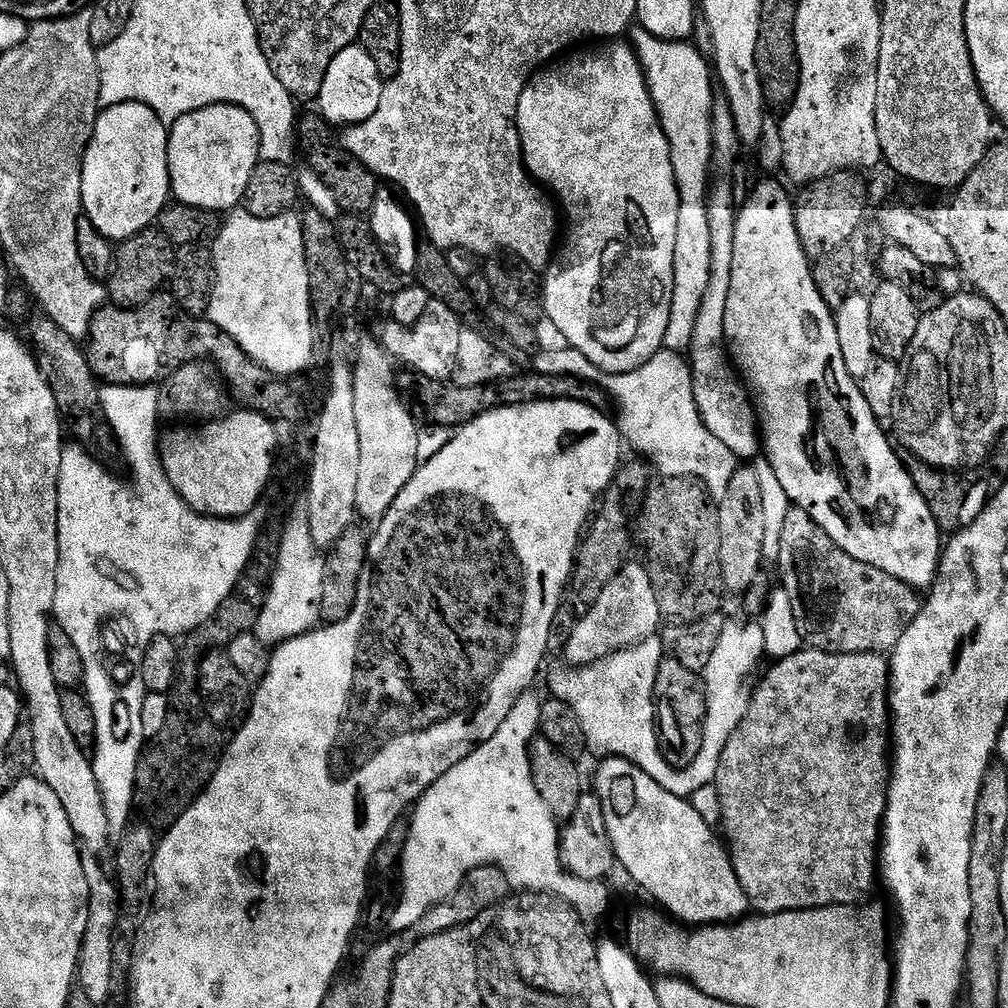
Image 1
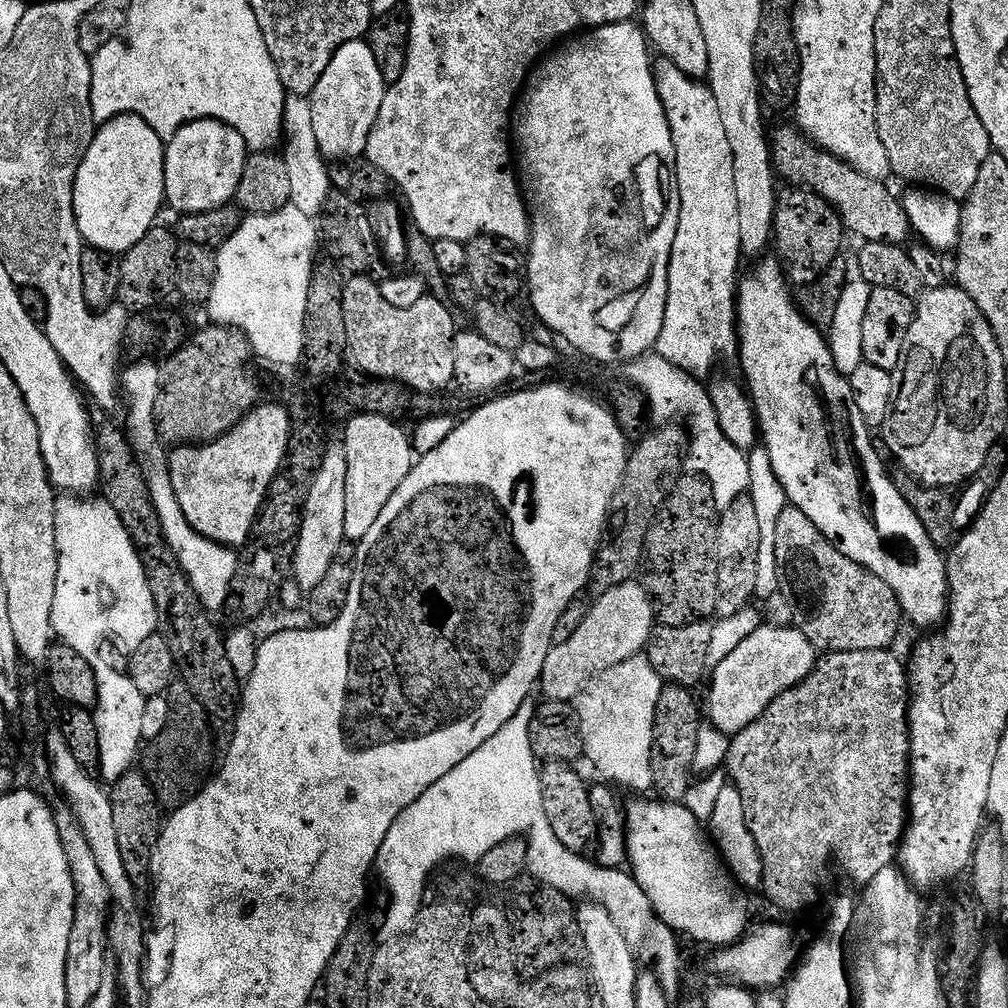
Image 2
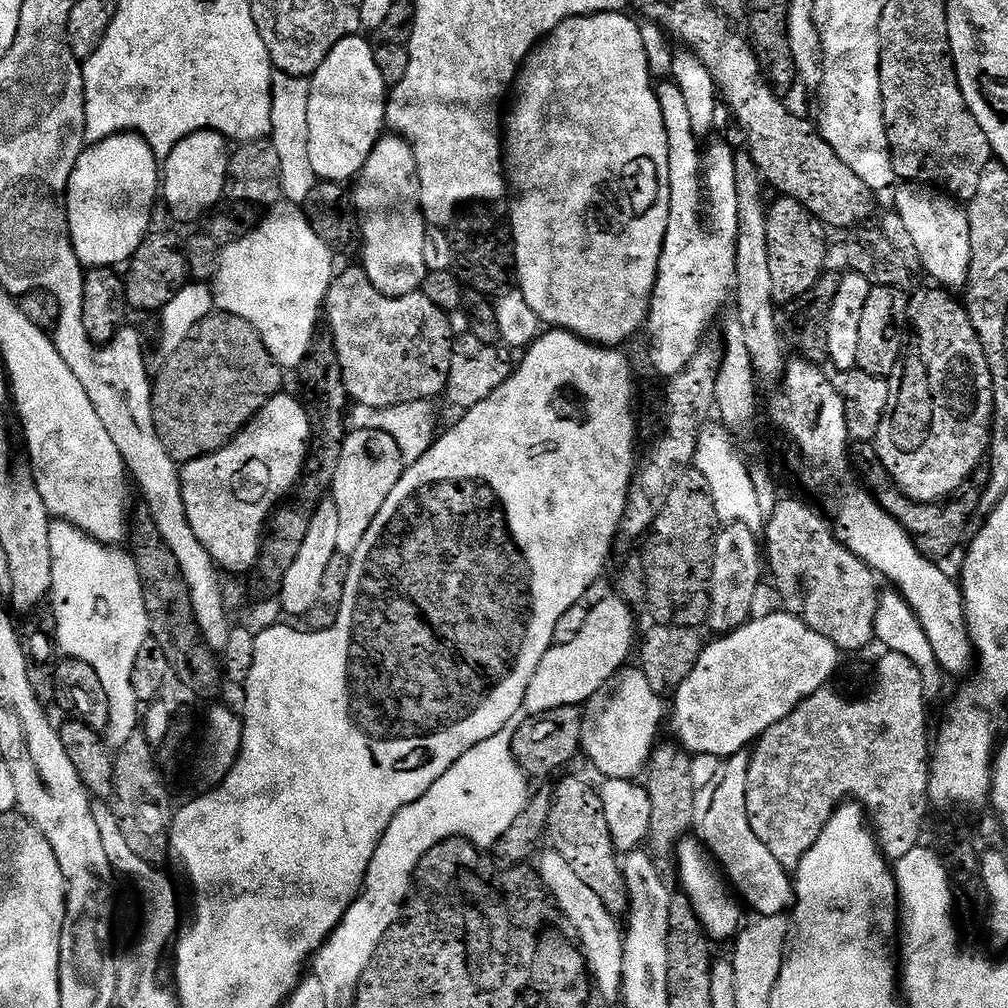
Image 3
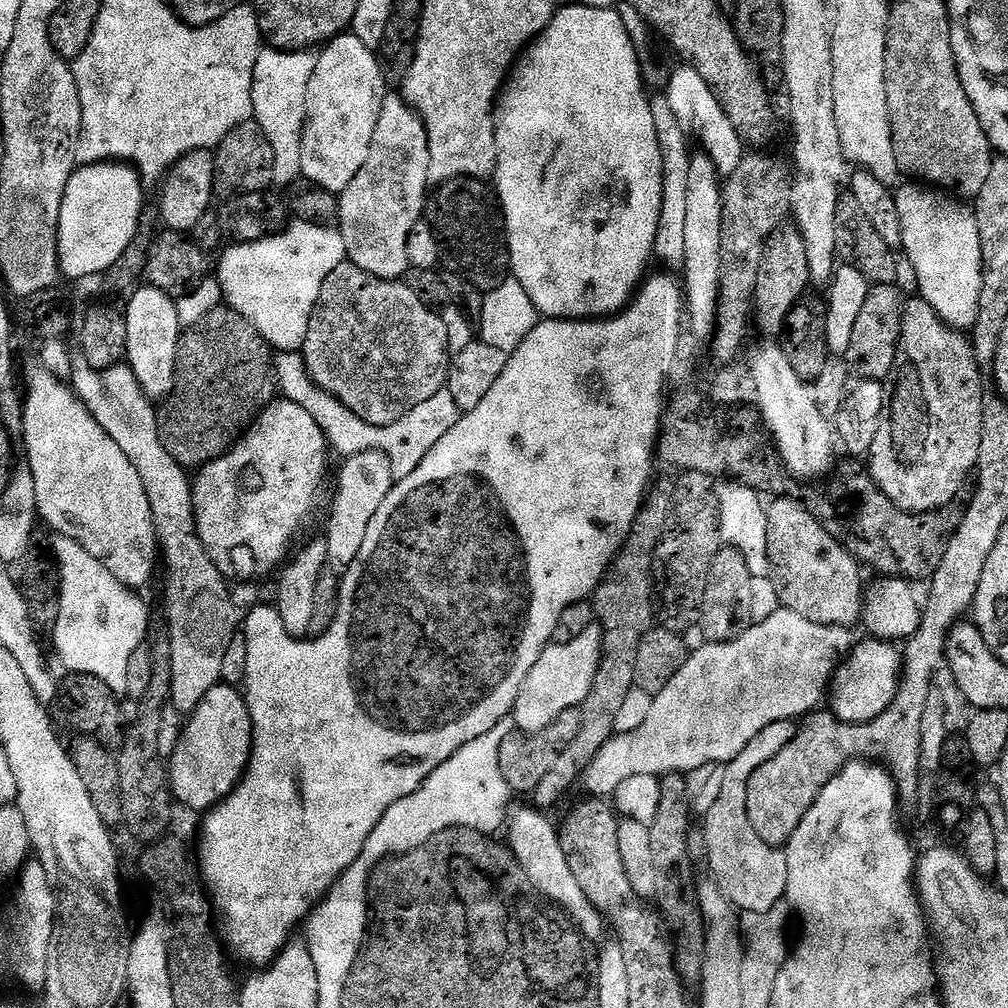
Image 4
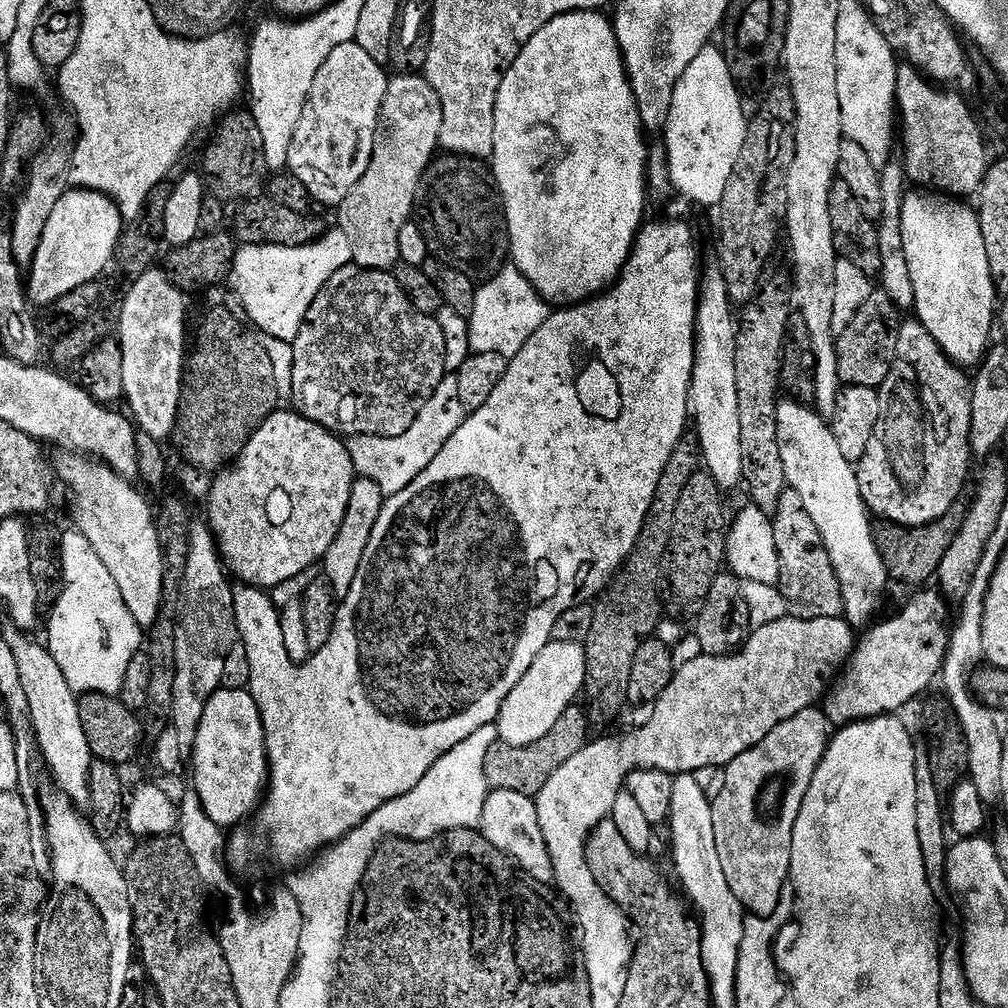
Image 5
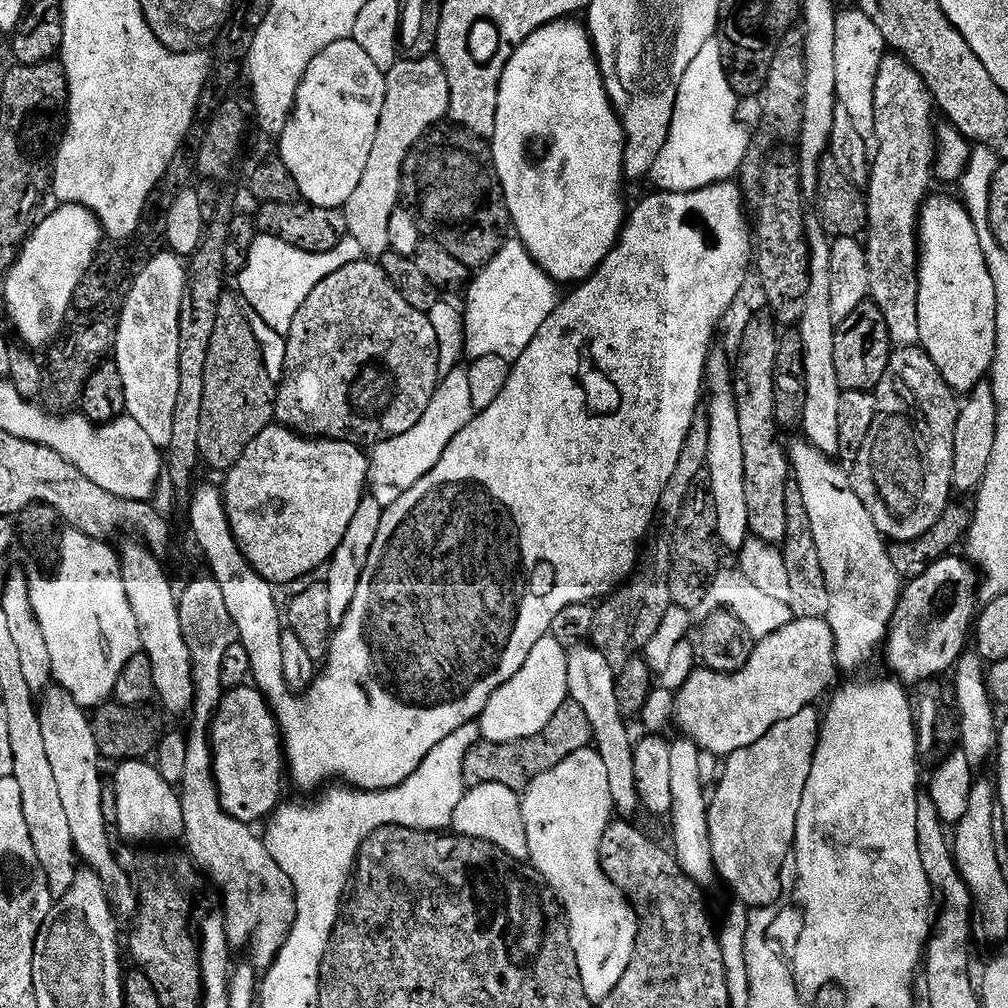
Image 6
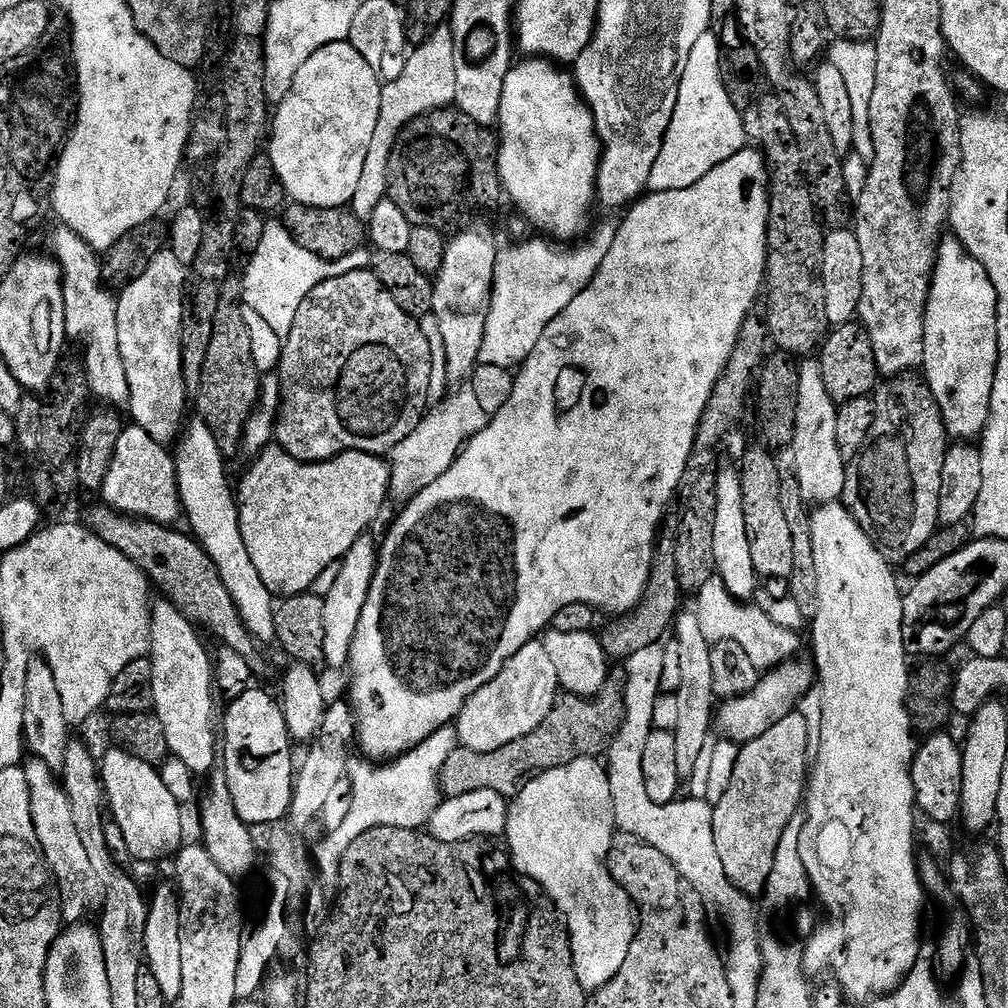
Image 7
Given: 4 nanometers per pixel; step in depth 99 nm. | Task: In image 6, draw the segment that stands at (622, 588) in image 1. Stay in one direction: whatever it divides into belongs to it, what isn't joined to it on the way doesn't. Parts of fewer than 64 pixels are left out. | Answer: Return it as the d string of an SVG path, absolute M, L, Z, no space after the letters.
M546 635L535 644L534 650L522 662L522 670L510 678L486 702L484 713L479 718L480 735L490 744L509 744L537 736L558 714L558 710L569 699L568 694L569 649Z

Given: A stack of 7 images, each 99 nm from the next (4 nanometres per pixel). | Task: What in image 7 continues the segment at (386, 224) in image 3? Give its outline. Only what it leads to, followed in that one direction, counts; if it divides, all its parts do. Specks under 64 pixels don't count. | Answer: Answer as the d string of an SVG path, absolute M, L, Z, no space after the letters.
M441 26L431 29L427 35L428 40L411 49L402 66L402 74L387 81L380 89L382 106L378 110L378 126L374 126L374 138L370 138L370 150L366 150L366 163L362 165L362 179L358 181L358 190L354 190L350 205L350 211L362 222L368 222L378 204L387 197L388 163L401 130L419 116L433 112L435 108L449 107L454 101L457 77L452 29Z

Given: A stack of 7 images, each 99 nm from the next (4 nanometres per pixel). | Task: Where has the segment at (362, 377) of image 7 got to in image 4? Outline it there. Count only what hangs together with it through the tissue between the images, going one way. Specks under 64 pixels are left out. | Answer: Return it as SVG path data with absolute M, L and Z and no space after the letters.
M351 262L339 264L330 274L330 278L326 278L326 282L322 286L322 294L318 294L318 302L312 311L310 326L306 330L302 351L308 377L319 388L330 393L331 396L337 396L350 411L358 414L358 418L362 418L365 424L370 426L390 426L394 422L398 422L410 410L414 410L414 406L428 401L429 398L434 398L434 394L438 394L438 390L442 390L447 385L448 366L450 363L448 324L440 315L441 313L437 309L428 307L428 305L422 302L422 298L418 298L418 294L412 289L411 283L401 282L400 280L383 280L377 276L371 276L366 274L366 270L354 266Z

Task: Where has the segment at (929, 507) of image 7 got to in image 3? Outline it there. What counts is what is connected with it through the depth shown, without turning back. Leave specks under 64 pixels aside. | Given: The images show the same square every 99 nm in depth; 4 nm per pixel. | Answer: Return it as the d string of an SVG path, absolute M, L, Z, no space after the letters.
M931 286L925 292L912 292L908 302L908 324L910 325L910 343L900 354L900 360L894 366L891 376L887 377L890 398L886 402L886 414L882 414L882 426L874 441L874 447L880 453L882 466L894 478L899 488L911 498L923 504L934 504L947 501L968 480L968 475L976 467L985 463L988 455L988 443L992 437L992 415L994 414L994 382L990 378L990 362L986 362L986 350L982 350L982 342L978 342L978 334L968 317L963 303L956 300L943 287Z

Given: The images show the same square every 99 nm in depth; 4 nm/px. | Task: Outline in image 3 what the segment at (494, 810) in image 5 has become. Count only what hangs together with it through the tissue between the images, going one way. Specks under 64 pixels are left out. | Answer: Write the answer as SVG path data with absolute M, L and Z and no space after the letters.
M555 850L547 851L541 851L538 856L540 880L548 889L560 913L564 915L565 921L575 932L584 959L588 962L588 971L592 974L596 990L601 992L604 999L609 1002L619 1001L622 996L620 987L622 986L622 958L624 957L624 932L621 921L619 924L616 921L619 919L613 912L606 910L602 898L598 898L598 894L594 894L594 890L590 890L590 886L586 886L586 882L582 882L578 874L574 874L573 867L570 866L570 862L566 862L566 858L562 858L562 854Z

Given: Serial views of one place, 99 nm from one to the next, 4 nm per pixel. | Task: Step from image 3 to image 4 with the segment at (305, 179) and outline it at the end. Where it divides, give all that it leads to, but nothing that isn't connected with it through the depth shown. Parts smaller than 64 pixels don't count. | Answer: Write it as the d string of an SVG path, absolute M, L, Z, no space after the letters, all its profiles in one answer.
M261 47L258 62L254 68L254 90L252 91L252 111L255 123L266 134L274 150L274 181L279 184L292 184L301 179L302 138L304 123L308 117L308 87L314 78L317 53L283 52L281 48Z

